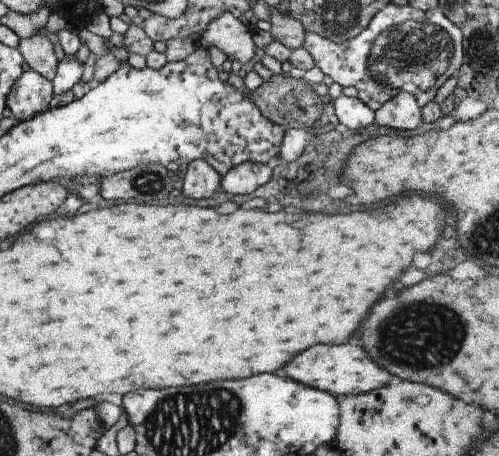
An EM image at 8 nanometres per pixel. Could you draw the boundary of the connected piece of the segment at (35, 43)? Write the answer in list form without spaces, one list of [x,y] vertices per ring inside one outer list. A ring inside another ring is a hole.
[[[35,33],[28,38],[21,38],[16,48],[31,70],[49,81],[53,79],[58,61],[50,40]]]

